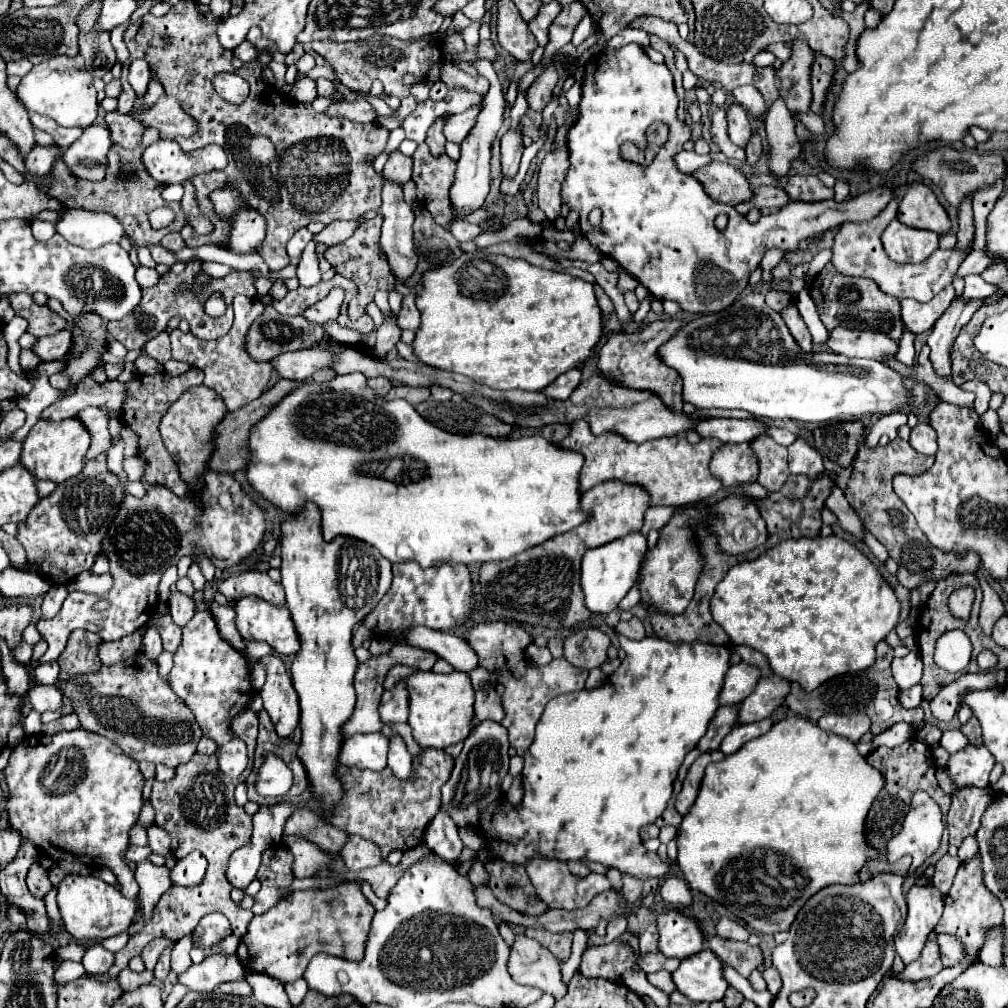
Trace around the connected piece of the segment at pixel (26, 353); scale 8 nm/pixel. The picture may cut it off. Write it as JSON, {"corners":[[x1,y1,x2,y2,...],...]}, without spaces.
{"corners":[[21,348,19,363,23,369,34,371,41,360,31,350]]}

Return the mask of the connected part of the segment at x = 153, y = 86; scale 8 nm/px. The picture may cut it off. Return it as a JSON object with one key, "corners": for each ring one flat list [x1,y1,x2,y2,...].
{"corners":[[152,77,149,81,147,91,144,95,145,105,147,105,147,107,151,107,151,105,154,105,155,101,157,101,157,99,159,99,159,97,161,97,163,94,163,87,154,77]]}

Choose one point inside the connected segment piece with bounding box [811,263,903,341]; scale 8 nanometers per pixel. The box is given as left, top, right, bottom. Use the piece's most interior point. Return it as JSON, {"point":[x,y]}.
{"point":[855,302]}

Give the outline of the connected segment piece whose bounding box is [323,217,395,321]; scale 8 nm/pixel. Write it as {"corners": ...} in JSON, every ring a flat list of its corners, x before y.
{"corners":[[375,217,375,219,369,219,365,221,347,241,343,241,341,245,333,247,333,249,327,249,323,255,325,259,331,263,331,267,335,269,335,273,355,281,359,293,349,301,349,319,359,319,367,305,373,301,375,293,377,291,395,291,395,279,389,271,389,265,387,265,387,257,379,245,379,233,381,233,381,217]]}

